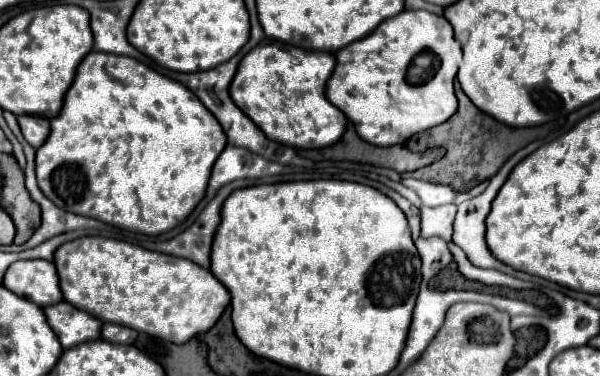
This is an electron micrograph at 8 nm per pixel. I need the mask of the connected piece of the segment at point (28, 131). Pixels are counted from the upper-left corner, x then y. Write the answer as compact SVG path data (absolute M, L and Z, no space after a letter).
M21 115L17 117L23 137L31 143L33 149L39 149L49 135L49 119L39 115Z

